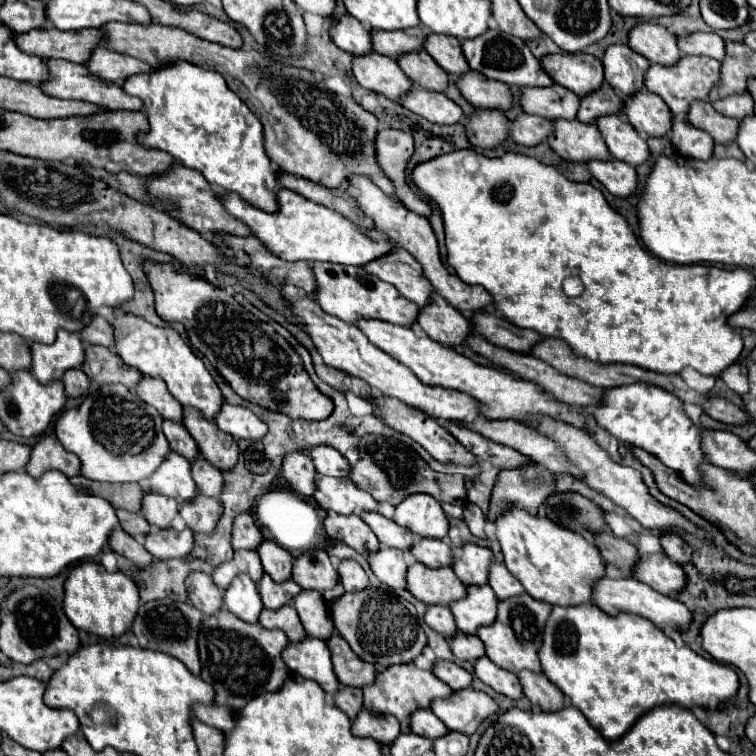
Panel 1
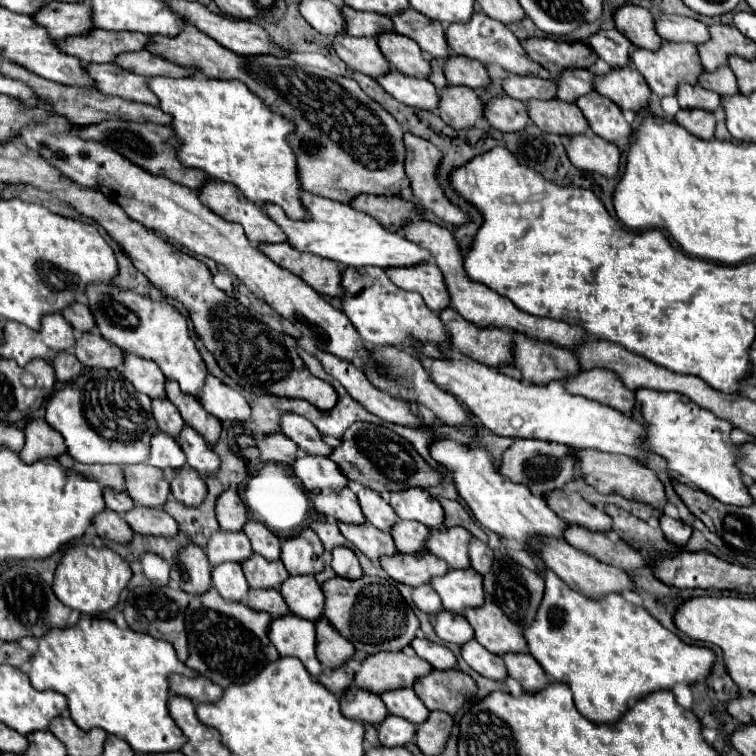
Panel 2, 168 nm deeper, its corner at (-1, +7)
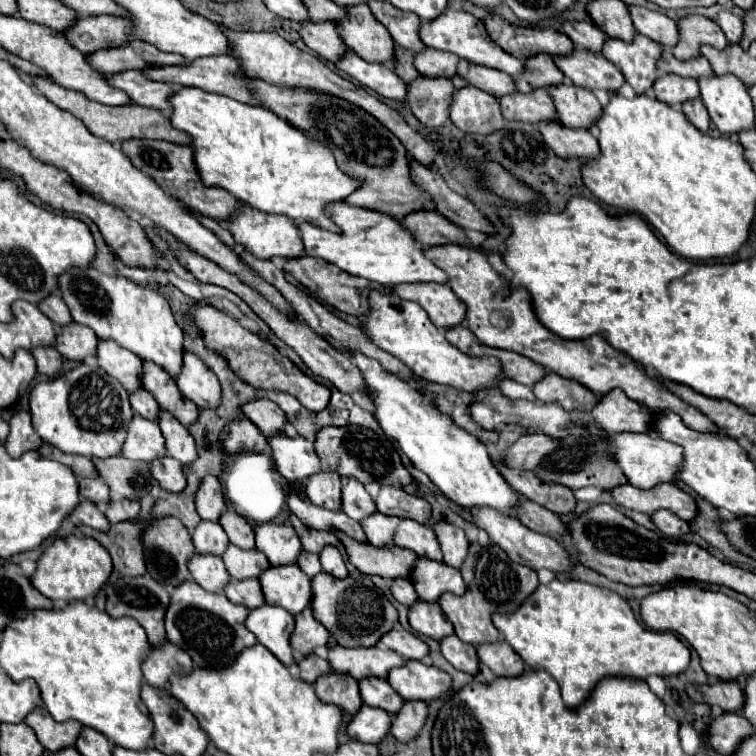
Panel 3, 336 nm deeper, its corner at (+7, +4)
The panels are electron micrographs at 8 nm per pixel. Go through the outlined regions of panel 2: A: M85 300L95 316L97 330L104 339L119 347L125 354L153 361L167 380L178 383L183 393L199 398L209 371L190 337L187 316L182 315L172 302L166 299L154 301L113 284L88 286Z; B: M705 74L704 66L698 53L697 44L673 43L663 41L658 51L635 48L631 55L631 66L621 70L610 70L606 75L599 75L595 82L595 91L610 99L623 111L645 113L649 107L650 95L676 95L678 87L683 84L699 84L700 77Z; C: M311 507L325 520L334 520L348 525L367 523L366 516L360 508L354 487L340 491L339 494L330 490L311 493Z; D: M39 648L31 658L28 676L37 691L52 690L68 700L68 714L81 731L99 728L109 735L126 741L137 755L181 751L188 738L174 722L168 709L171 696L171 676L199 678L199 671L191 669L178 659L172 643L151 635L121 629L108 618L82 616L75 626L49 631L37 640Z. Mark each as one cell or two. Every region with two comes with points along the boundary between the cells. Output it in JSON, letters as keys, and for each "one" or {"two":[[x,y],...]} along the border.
{"A":"one","B":{"two":[[631,66],[641,74],[653,92]]},"C":"one","D":"one"}

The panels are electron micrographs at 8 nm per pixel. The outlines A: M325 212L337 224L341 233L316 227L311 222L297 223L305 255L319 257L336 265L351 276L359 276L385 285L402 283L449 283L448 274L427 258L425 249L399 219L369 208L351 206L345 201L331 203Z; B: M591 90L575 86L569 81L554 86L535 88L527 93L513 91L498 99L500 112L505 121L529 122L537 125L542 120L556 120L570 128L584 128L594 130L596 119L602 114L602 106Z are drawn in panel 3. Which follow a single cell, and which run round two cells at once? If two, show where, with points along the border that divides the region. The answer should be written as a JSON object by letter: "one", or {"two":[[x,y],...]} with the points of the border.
{"A":"one","B":{"two":[[547,89],[546,91],[554,107],[555,118]]}}

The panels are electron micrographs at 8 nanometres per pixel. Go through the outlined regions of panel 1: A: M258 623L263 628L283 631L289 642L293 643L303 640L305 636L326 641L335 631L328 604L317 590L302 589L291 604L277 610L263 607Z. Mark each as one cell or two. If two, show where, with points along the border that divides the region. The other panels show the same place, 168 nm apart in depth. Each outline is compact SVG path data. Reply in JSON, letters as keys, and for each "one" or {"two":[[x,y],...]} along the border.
{"A":{"two":[[291,604],[300,620],[307,635]]}}

